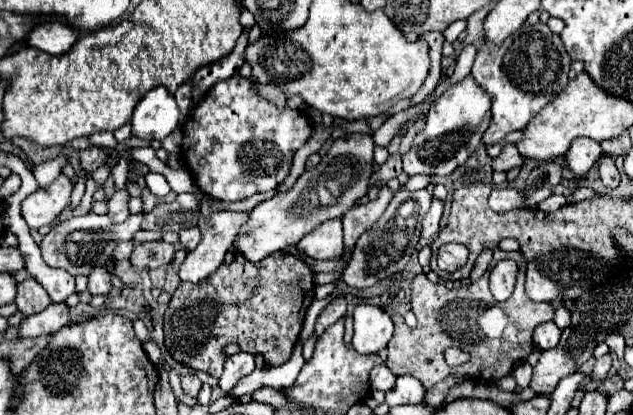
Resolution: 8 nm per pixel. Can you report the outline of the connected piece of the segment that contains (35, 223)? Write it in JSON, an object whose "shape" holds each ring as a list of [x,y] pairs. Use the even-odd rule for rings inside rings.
{"shape":[[[61,174],[51,186],[39,188],[27,196],[21,204],[21,214],[29,228],[39,230],[41,226],[55,222],[55,218],[71,204],[71,190],[73,182]]]}

